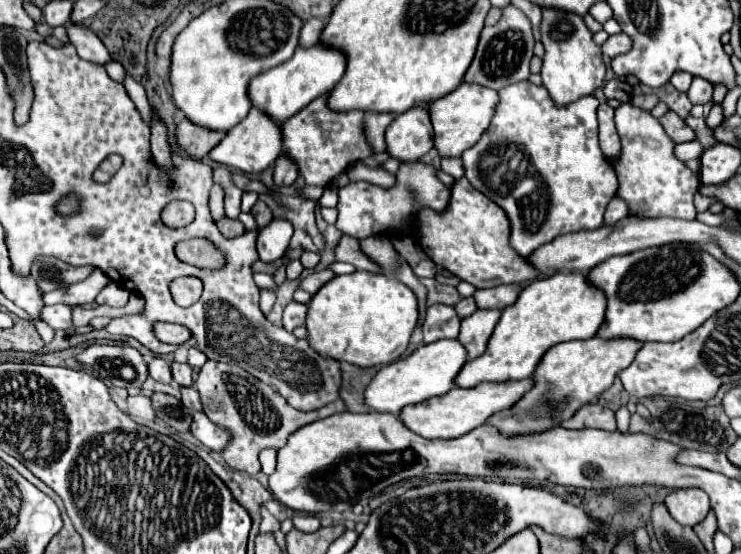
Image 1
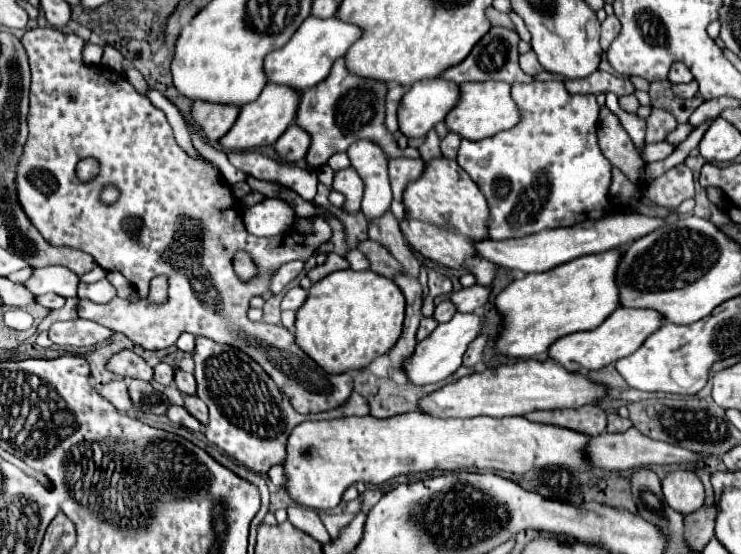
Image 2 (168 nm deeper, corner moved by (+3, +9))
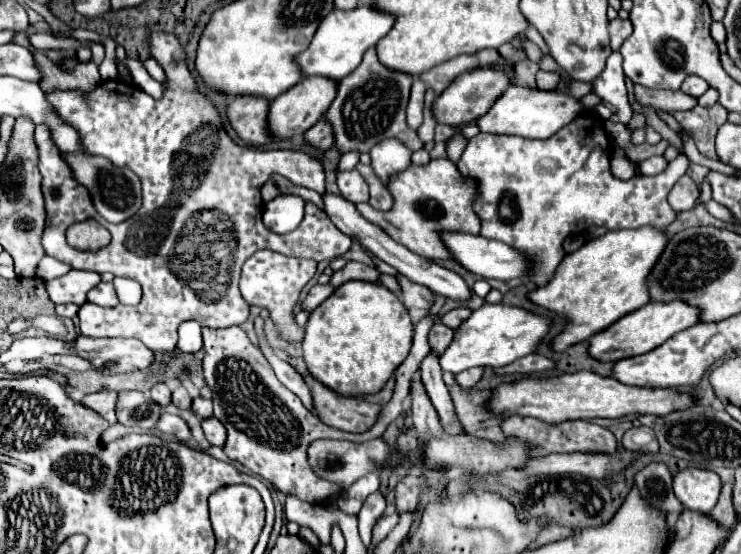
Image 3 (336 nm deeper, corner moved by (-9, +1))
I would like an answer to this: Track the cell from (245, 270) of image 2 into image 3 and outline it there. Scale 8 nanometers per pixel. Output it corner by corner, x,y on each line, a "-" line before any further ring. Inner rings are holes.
258,250
242,266
240,292
242,292
244,300
248,300
250,306
260,306
260,308
270,310
270,318
276,322
282,338
300,340
302,330
292,320
292,308
298,302
302,288
310,282
310,278
314,274
316,274
316,262
314,260
290,258
290,256
282,256
278,252
272,252
272,250

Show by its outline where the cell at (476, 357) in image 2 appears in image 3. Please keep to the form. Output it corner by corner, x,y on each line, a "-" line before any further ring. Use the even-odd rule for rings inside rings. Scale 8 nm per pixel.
480,366
480,368
474,368
474,370
464,370
464,372
460,372
460,374
456,376
456,380
458,380
460,386
470,388
470,386
474,386
474,384
482,378
482,374
484,374
484,368

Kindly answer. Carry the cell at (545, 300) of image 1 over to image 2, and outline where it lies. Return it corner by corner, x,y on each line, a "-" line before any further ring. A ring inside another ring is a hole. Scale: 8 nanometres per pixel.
620,248
620,252
580,256
548,272
526,274
524,278
512,280
496,296
496,308
504,316
504,330
496,340
494,354
534,358
548,352
548,348
566,334
600,326
618,308
620,290
616,288
616,264
620,264
622,254
624,250

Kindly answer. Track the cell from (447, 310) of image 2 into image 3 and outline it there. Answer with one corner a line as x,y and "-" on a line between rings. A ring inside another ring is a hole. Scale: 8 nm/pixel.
436,322
430,332
430,348
436,350
438,354
442,354
448,348
448,344
452,342
452,336
454,336
452,328
444,326
442,322

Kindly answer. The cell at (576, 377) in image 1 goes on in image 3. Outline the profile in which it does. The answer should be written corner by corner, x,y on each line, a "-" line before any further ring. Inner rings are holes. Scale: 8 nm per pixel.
678,300
672,304
646,304
644,308
638,308
636,312
620,318
616,324
606,328
604,332
598,332
590,340
588,354
590,358
600,360
600,362
618,362
622,358
646,354
658,348
660,344
664,344
674,334
694,326
698,322
698,314
700,312
696,312
696,308
692,308
690,304
680,304

